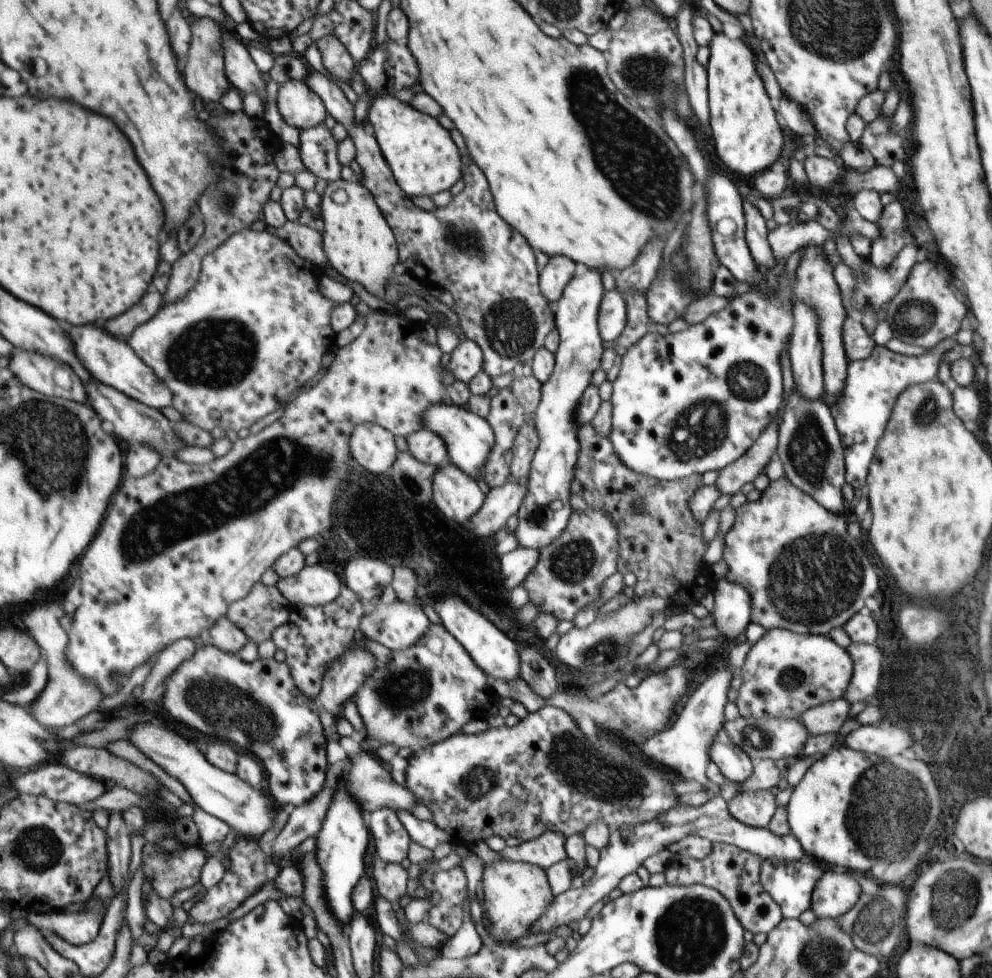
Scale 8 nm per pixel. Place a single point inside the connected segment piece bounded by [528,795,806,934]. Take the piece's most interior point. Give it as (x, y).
(628, 846)

